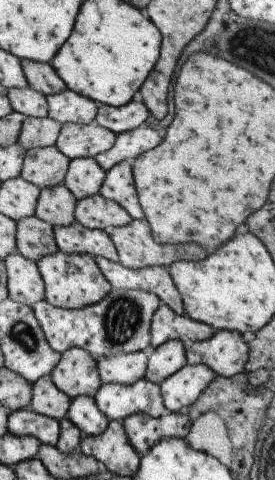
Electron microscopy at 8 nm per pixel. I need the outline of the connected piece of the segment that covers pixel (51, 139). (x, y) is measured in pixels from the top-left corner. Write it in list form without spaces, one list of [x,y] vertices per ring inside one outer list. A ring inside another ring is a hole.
[[[25,116],[18,143],[26,150],[54,146],[61,130],[61,123],[50,116],[37,118]]]

